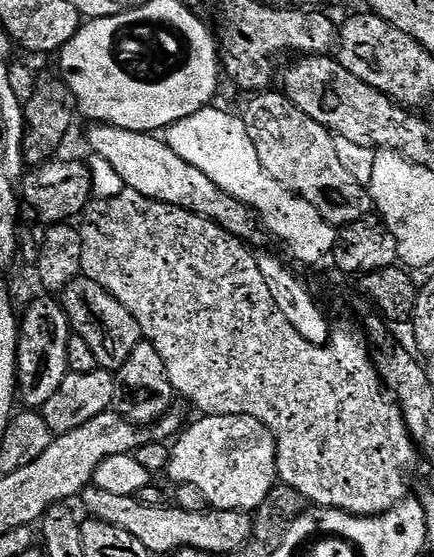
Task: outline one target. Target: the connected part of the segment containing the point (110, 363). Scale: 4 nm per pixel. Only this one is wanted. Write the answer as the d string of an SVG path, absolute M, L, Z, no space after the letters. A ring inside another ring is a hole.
M85 276L72 280L72 284L61 290L60 301L70 322L71 331L84 339L88 348L92 348L99 367L103 370L118 371L124 360L132 356L132 348L136 348L136 344L143 341L140 324L136 324L128 308L124 308L120 300L116 300L116 296L100 288L96 280Z

